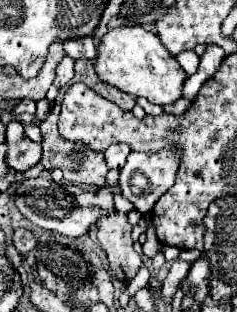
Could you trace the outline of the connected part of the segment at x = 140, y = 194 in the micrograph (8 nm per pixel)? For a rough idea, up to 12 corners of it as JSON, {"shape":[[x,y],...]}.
{"shape":[[180,147],[132,151],[120,171],[122,197],[140,213],[174,185]]}

